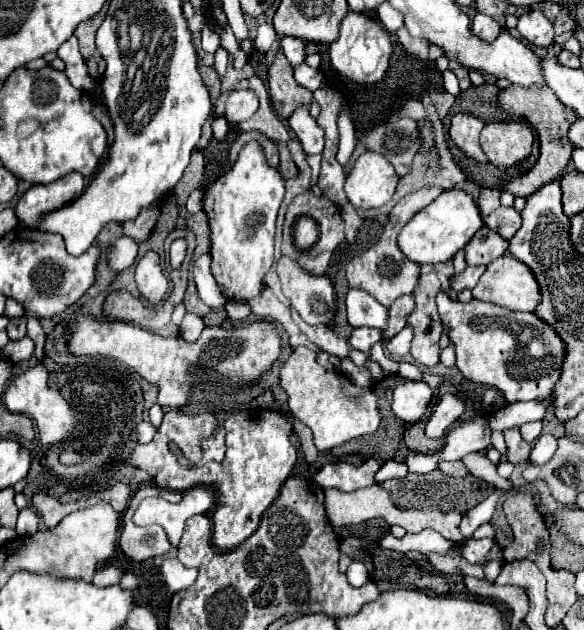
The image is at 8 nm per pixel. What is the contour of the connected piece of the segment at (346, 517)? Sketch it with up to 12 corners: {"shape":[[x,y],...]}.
{"shape":[[373,484],[355,492],[325,490],[333,526],[383,518],[409,534],[437,530],[457,548],[463,544],[461,514],[399,510]]}

